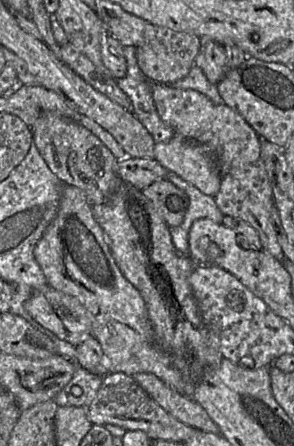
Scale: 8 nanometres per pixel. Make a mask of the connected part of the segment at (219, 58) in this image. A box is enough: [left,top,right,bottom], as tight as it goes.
[194,39,230,85]

